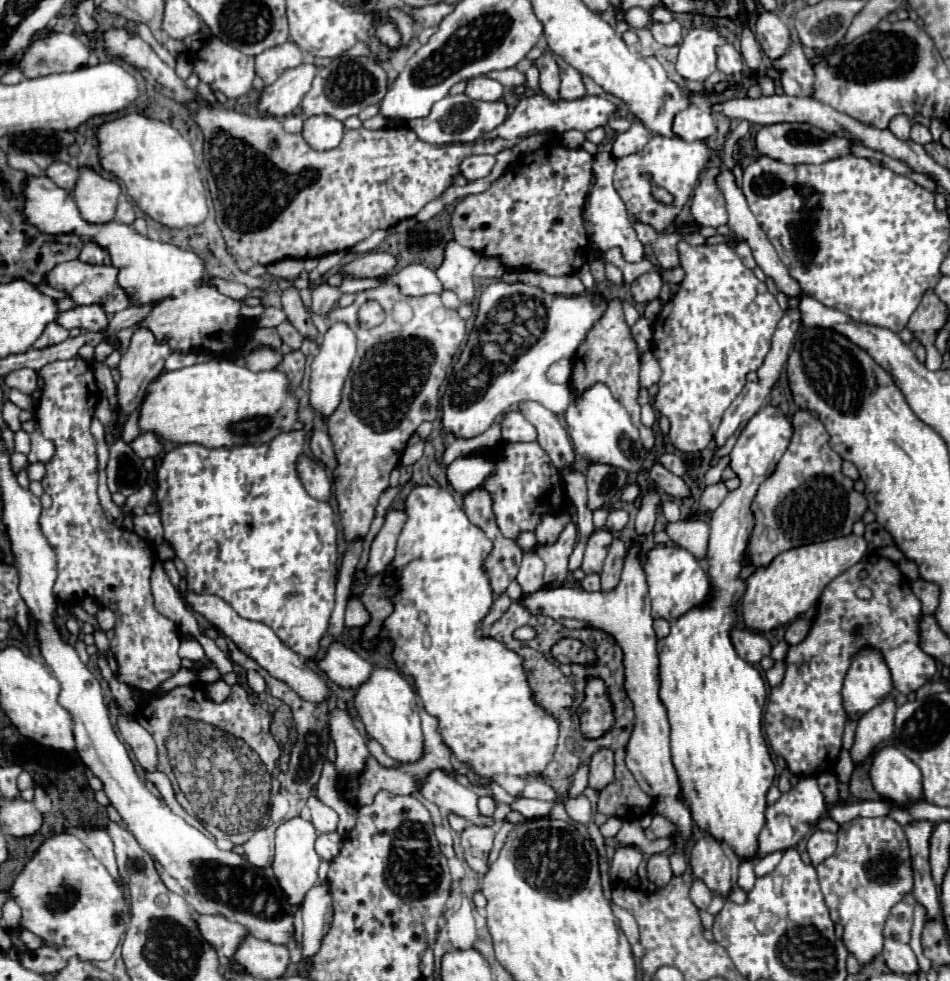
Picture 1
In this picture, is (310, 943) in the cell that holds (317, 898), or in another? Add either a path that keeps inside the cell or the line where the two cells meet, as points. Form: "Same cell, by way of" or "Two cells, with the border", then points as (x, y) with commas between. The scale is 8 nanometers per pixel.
Same cell, by way of (315, 921)

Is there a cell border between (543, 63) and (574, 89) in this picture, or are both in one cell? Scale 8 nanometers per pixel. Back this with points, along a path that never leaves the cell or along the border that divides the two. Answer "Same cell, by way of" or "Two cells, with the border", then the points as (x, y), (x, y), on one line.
Two cells, with the border (553, 54), (553, 58), (556, 60), (556, 63), (559, 67), (559, 74), (561, 79), (559, 92), (560, 98)

